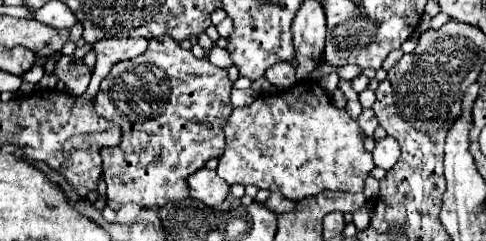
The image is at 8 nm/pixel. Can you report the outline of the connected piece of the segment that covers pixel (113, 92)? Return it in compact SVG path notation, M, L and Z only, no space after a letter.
M170 35L152 39L150 47L136 59L116 63L102 81L94 99L94 111L100 117L116 123L122 131L120 145L100 151L104 167L102 175L108 185L108 207L114 211L118 211L124 203L162 207L166 203L186 199L188 175L202 169L208 159L220 157L224 153L224 123L228 123L232 113L230 91L232 81L228 79L226 69L214 67L206 57L194 57L192 51L184 51Z

